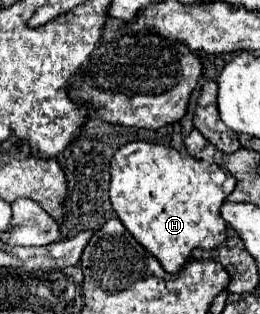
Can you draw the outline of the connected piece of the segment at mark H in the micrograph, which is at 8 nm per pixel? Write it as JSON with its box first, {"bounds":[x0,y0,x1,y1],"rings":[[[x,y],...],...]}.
{"bounds":[110,140,236,274],"rings":[[[142,140],[128,142],[122,146],[110,162],[110,204],[116,212],[116,216],[122,220],[122,224],[130,230],[130,234],[148,250],[152,252],[162,268],[170,274],[176,274],[186,264],[190,252],[194,248],[218,248],[220,244],[226,244],[226,222],[222,220],[220,208],[226,202],[226,198],[234,192],[236,180],[228,172],[224,172],[216,164],[206,164],[202,160],[196,160],[194,156],[182,154],[174,148],[162,146],[162,144],[150,144]]]}

